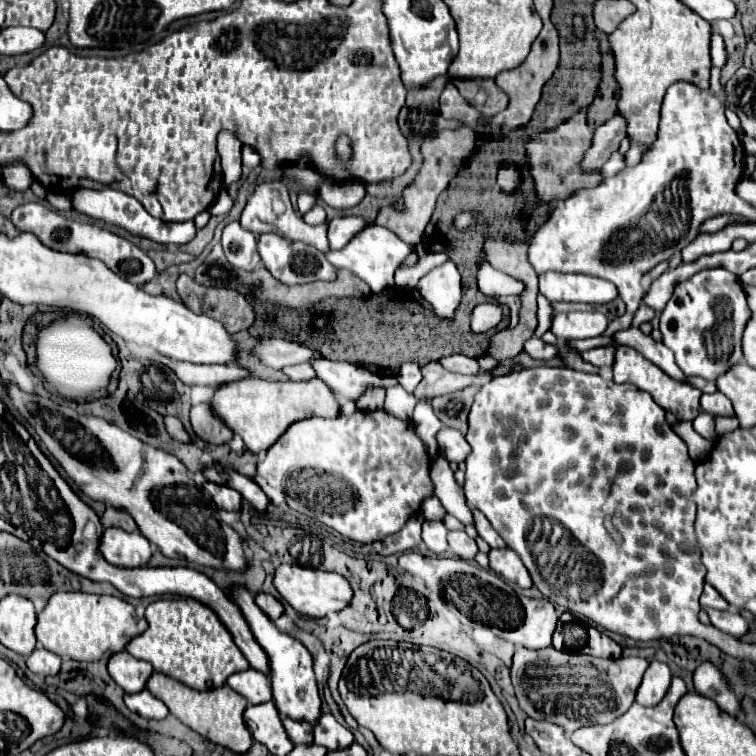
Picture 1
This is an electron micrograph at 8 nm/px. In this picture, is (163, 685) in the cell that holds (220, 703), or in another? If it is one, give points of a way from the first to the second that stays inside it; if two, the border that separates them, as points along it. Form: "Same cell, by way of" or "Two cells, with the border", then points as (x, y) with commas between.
Same cell, by way of (220, 704)

